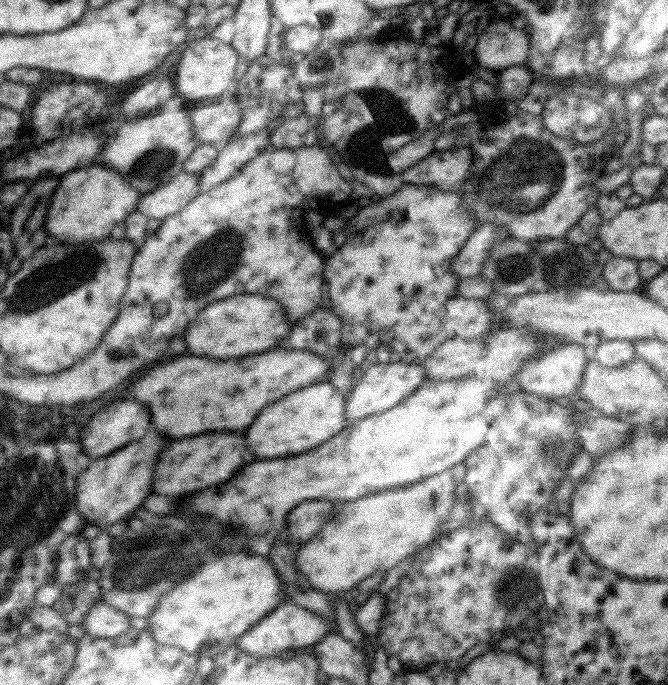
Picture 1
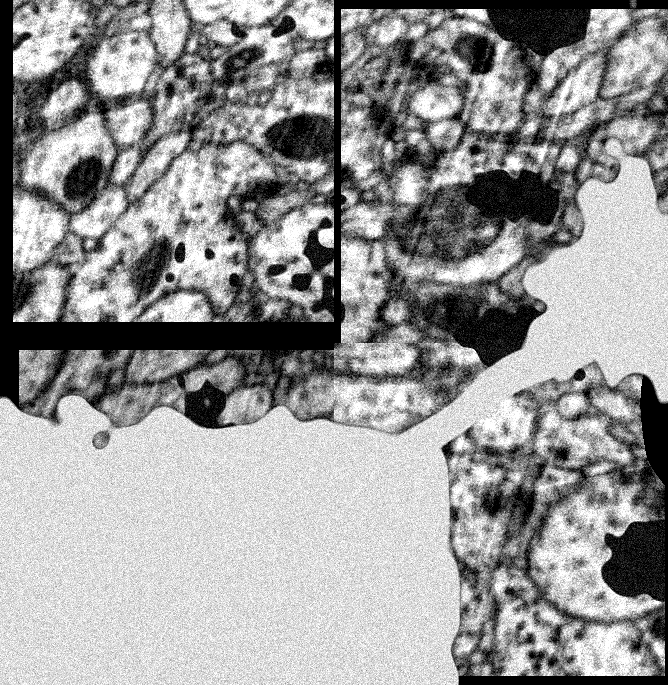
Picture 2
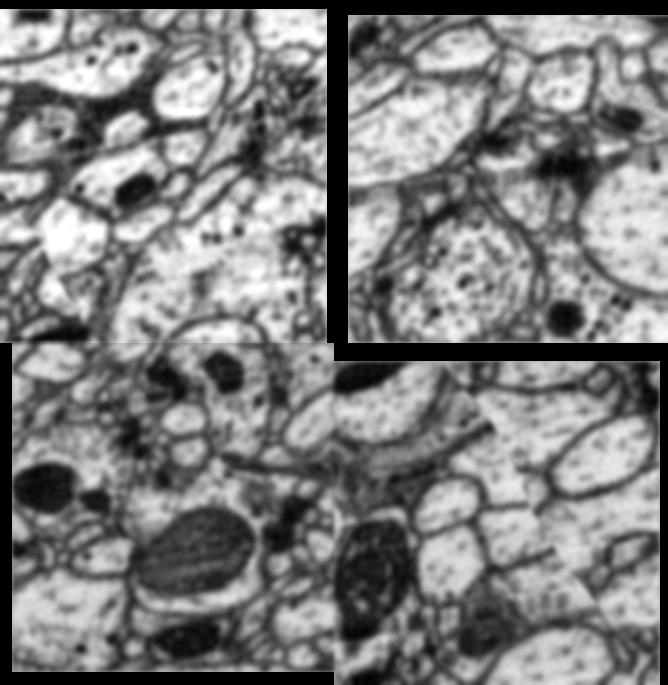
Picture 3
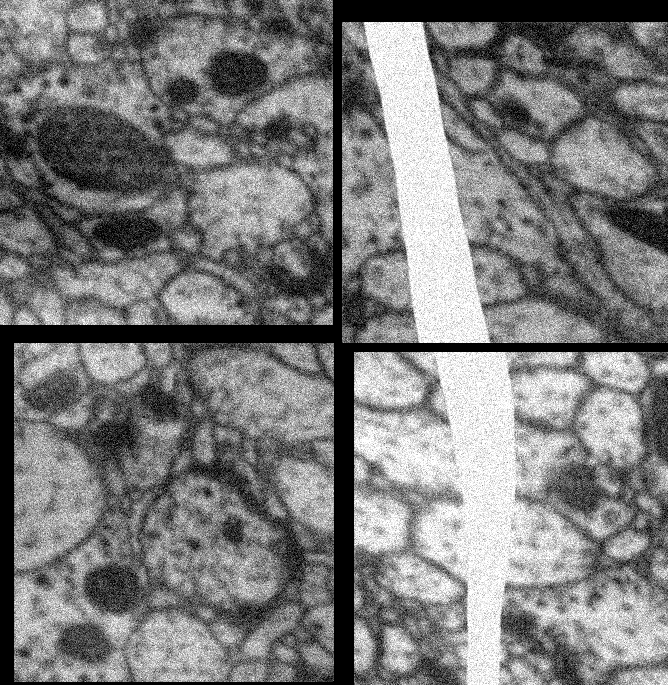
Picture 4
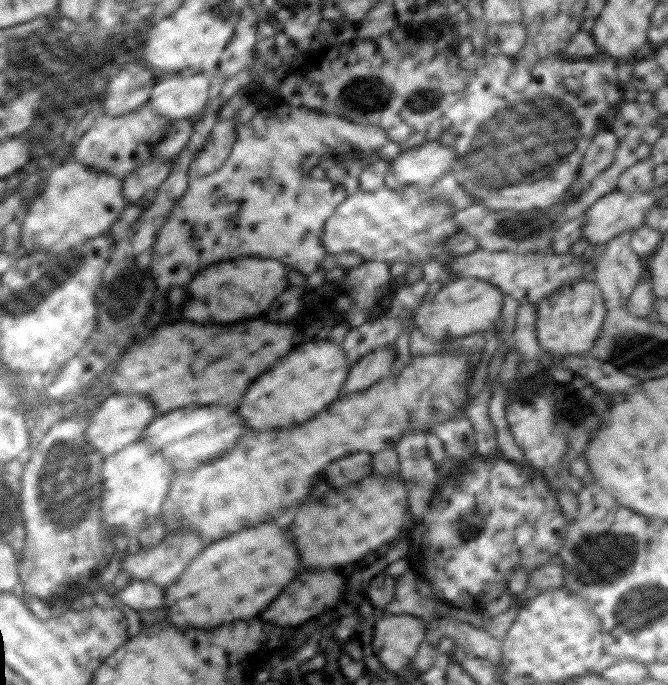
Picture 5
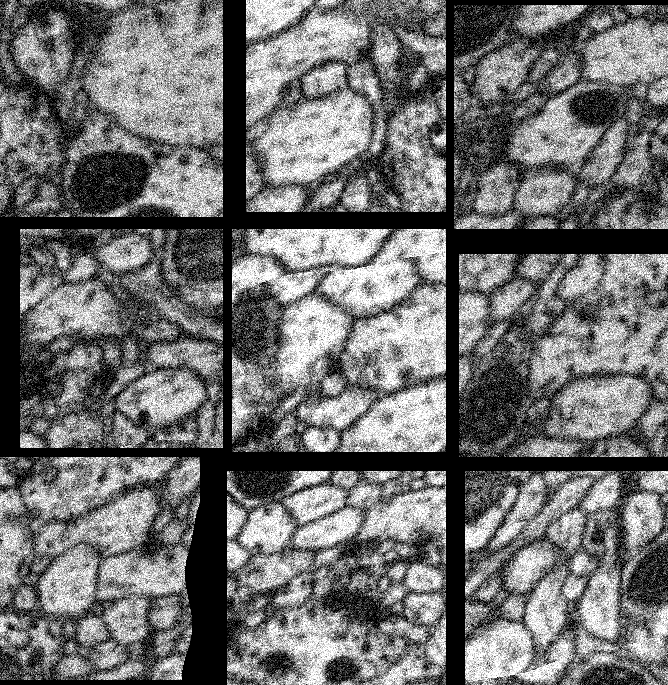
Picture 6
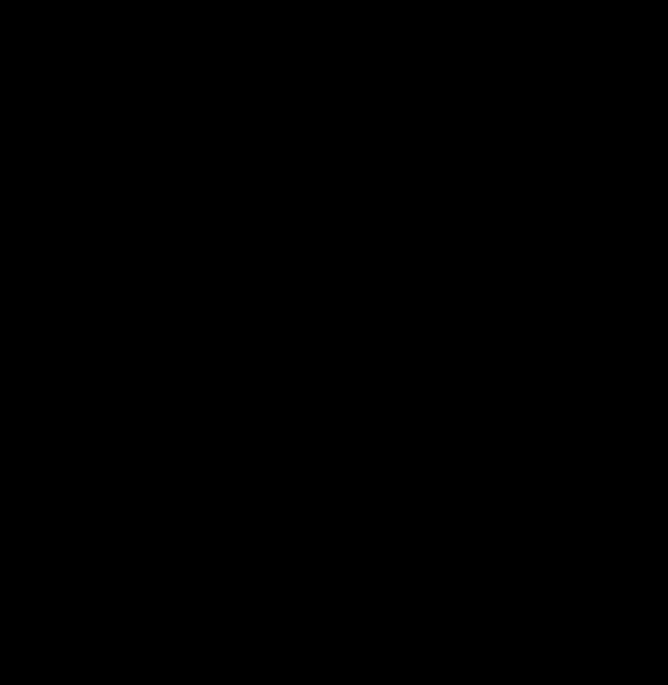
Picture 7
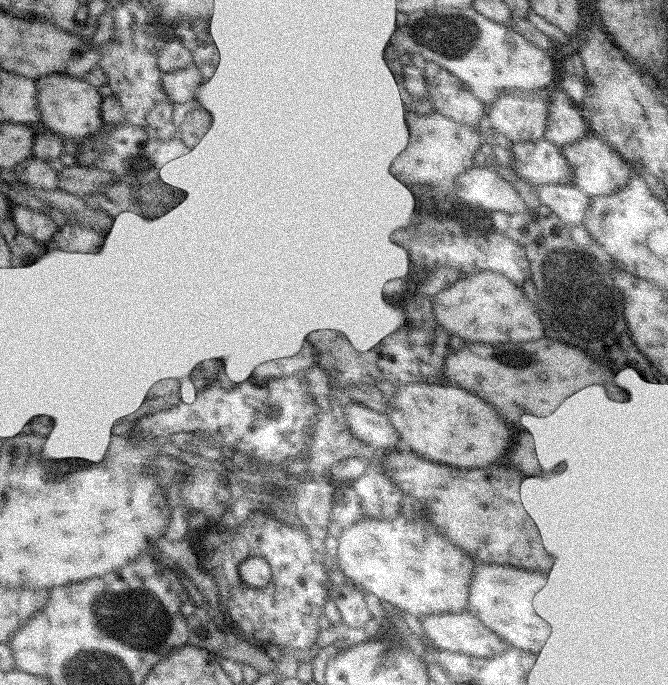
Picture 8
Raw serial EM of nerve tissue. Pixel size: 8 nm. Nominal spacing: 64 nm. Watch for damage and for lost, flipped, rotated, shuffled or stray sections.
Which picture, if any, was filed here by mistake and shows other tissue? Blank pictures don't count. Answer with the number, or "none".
none

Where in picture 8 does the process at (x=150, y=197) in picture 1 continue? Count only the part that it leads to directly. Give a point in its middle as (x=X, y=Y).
(x=567, y=201)

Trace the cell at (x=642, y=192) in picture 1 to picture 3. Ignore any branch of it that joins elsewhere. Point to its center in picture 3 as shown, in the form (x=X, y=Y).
(x=324, y=544)

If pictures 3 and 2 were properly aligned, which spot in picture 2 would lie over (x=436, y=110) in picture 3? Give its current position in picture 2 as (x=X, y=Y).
(x=346, y=418)

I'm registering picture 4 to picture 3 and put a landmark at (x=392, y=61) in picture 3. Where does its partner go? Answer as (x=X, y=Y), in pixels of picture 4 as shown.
(x=256, y=301)

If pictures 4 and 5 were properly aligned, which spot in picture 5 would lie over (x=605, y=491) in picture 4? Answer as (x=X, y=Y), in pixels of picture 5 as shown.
(x=158, y=538)

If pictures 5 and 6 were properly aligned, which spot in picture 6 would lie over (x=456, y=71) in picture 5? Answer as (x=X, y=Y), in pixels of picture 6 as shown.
(x=378, y=640)

